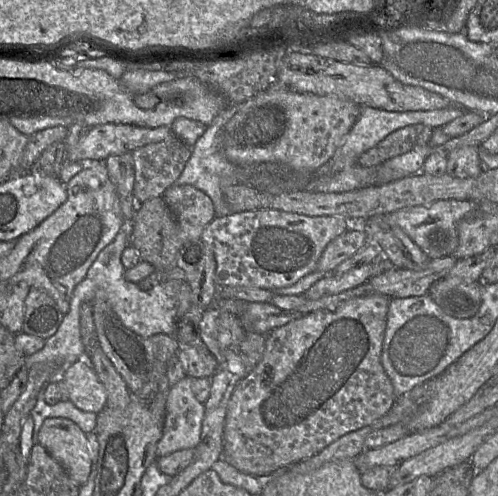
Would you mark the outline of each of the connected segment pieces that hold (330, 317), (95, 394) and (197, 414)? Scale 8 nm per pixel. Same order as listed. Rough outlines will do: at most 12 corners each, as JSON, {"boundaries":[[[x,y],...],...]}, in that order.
{"boundaries":[[[390,299],[268,333],[222,458],[264,480],[396,401]],[[85,358],[60,377],[68,400],[98,414],[107,407],[105,386]],[[186,375],[169,388],[158,457],[195,448],[205,408]]]}

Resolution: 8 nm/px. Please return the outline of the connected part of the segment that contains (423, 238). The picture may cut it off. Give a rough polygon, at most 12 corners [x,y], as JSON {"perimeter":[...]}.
{"perimeter":[[437,200],[388,214],[430,258],[457,248],[475,200]]}

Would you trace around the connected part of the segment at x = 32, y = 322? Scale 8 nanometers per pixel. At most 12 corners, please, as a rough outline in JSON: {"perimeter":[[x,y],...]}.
{"perimeter":[[31,287],[22,332],[48,339],[64,314],[43,289]]}

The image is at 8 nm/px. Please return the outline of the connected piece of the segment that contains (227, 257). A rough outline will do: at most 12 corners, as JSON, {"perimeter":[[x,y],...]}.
{"perimeter":[[258,209],[201,240],[217,287],[276,290],[316,271],[351,223]]}

